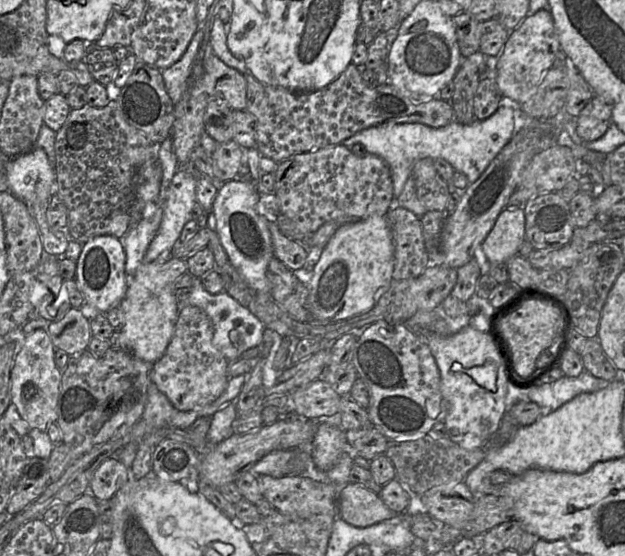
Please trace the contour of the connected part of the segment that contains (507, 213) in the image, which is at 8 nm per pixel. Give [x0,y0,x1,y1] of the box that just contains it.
[481,207,525,263]

